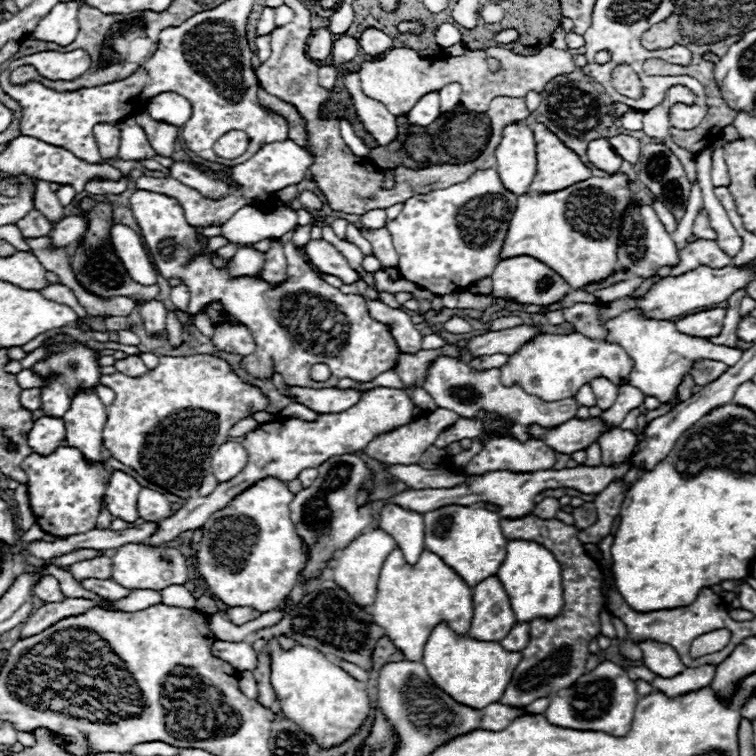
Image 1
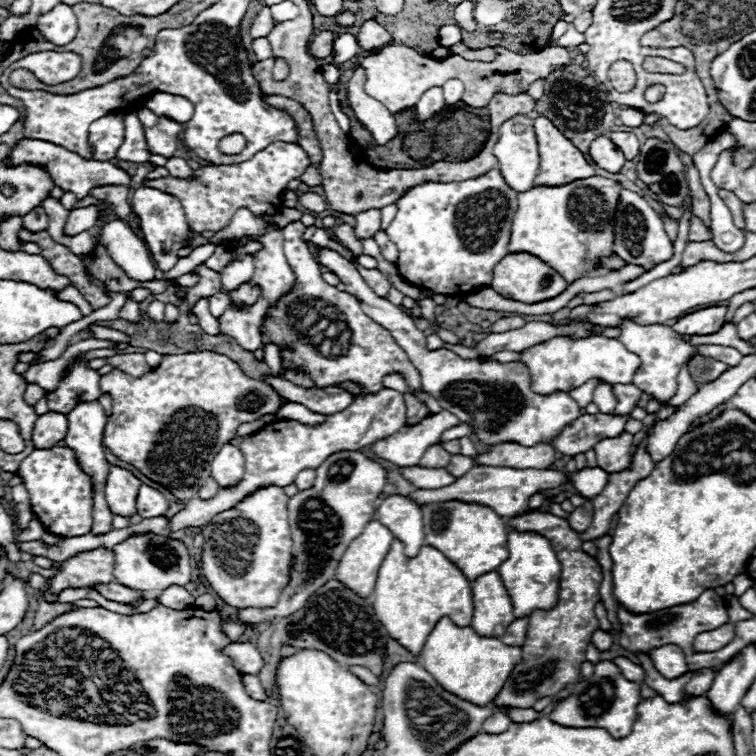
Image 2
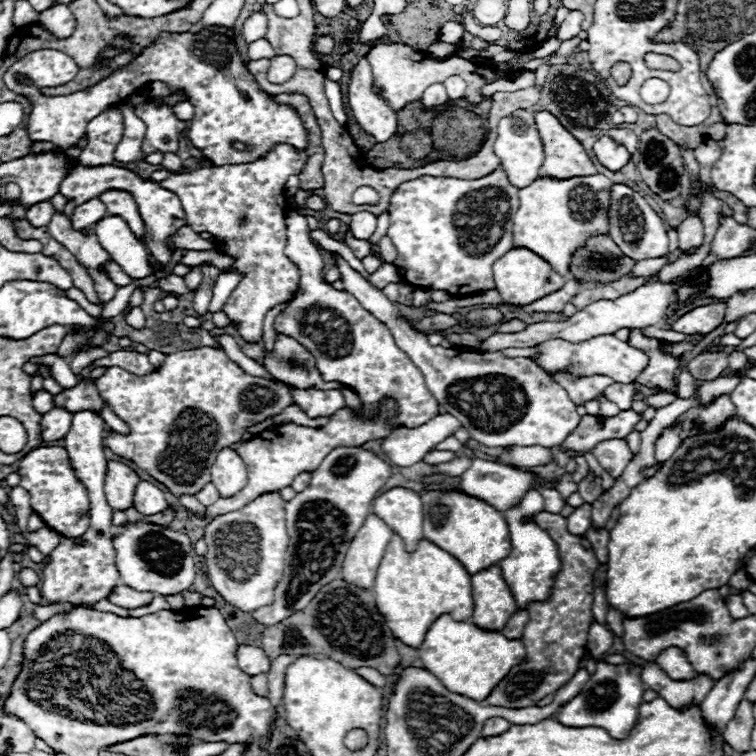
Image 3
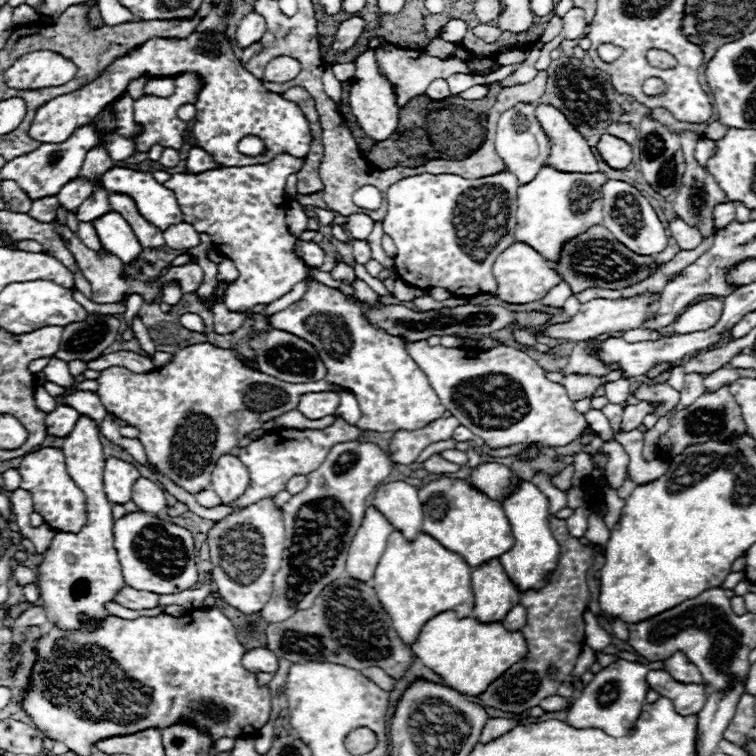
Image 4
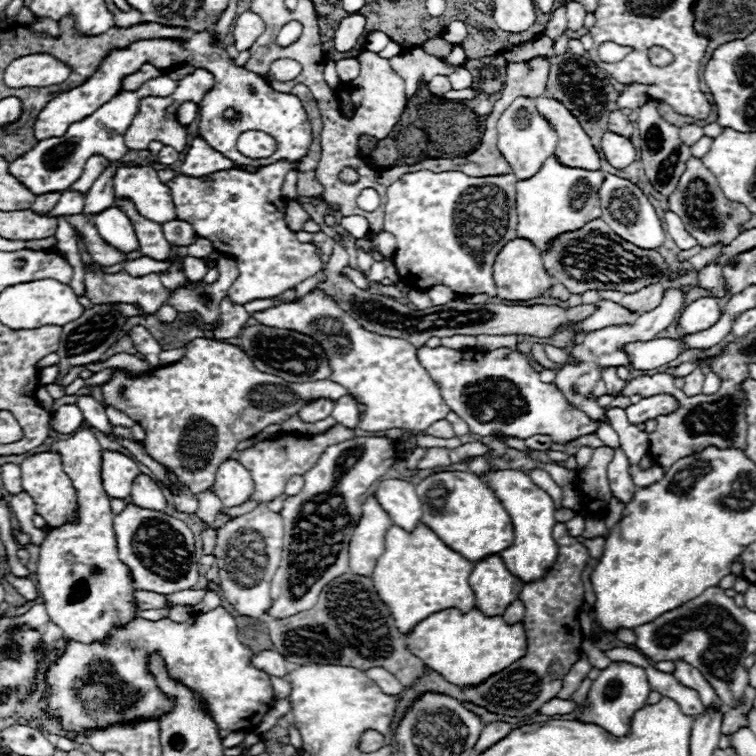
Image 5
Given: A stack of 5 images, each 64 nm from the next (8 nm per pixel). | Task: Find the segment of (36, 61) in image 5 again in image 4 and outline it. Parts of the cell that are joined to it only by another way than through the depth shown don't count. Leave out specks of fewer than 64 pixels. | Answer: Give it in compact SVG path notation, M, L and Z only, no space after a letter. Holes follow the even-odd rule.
M48 50L20 56L6 72L4 82L11 88L36 90L62 86L76 74L76 66L64 56Z

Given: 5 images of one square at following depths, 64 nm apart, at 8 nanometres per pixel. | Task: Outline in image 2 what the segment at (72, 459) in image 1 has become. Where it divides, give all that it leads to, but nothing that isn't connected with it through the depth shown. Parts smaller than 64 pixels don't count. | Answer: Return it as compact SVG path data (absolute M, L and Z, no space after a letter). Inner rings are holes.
M66 446L34 450L18 466L24 488L30 494L30 506L44 528L56 536L84 536L92 526L92 486L90 478L80 470L76 456Z

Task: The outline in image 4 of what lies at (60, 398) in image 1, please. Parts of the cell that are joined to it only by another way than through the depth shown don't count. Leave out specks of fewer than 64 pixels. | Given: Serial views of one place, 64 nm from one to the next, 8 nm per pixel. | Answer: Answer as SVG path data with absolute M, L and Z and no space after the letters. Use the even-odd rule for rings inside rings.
M76 390L76 392L70 392L66 396L66 404L72 406L74 410L80 410L82 416L88 416L90 420L94 420L98 426L104 422L106 418L106 408L102 406L100 398L96 392L88 392L88 390Z

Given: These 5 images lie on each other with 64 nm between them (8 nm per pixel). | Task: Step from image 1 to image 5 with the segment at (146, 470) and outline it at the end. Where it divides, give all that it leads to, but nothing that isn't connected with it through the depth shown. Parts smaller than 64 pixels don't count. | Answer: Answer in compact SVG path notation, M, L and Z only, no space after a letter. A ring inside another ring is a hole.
M196 338L192 344L186 346L186 354L182 360L170 364L170 366L160 366L154 368L136 380L128 380L122 374L116 374L110 384L102 388L104 400L118 410L126 412L132 420L136 420L144 430L146 430L146 440L144 446L148 454L160 462L166 468L172 468L178 478L190 486L192 492L204 492L214 484L216 470L218 466L228 460L228 456L236 450L236 444L242 440L248 440L252 436L258 436L266 426L272 424L282 424L290 416L298 414L298 410L318 398L328 398L332 402L340 400L342 396L348 396L350 390L344 386L332 382L332 380L312 380L312 382L284 382L278 376L260 372L252 366L250 358L244 354L242 348L226 342L216 342L216 340L206 340L206 338ZM126 386L124 396L118 394L118 388Z

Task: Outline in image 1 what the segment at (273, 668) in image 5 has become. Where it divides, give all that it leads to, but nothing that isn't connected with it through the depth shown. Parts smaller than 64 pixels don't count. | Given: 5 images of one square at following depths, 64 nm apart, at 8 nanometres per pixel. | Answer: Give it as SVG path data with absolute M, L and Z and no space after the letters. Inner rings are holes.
M216 642L216 646L212 648L214 654L218 654L218 658L224 658L226 662L232 662L232 666L236 670L256 670L258 666L258 656L252 648L250 642Z

